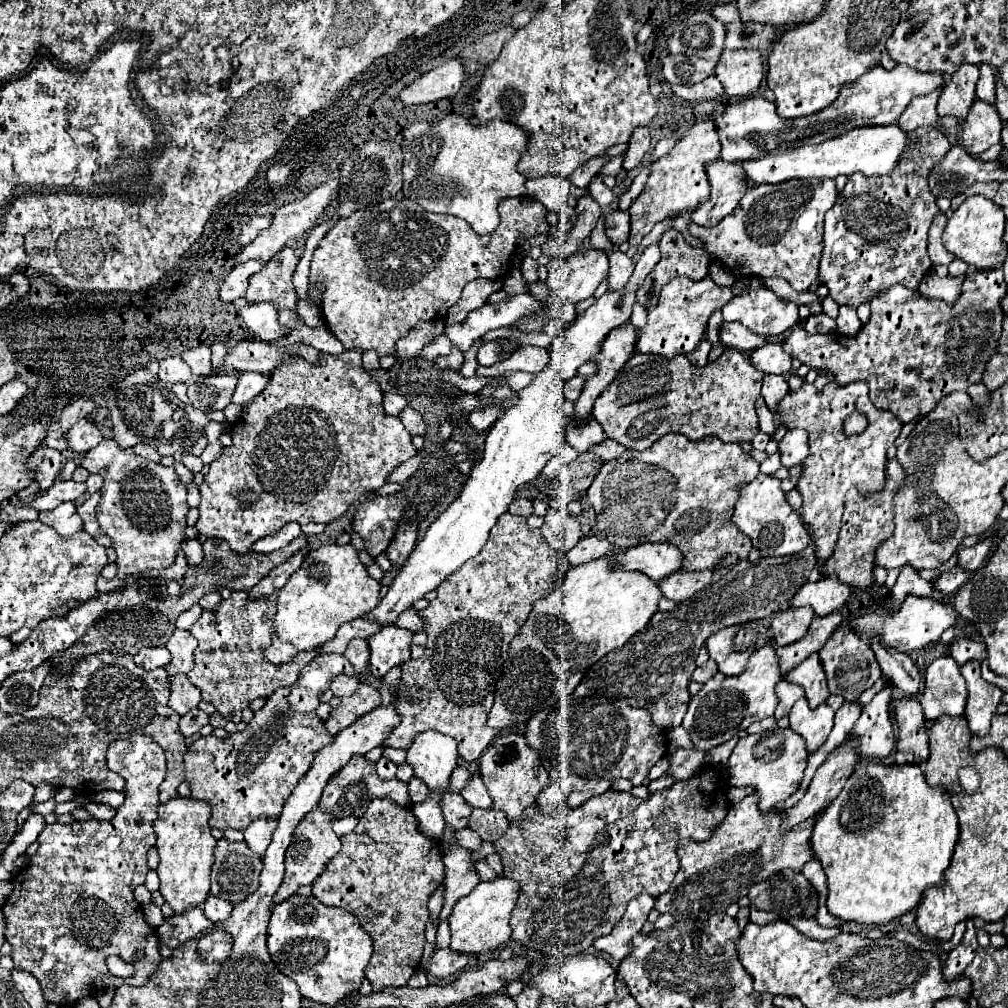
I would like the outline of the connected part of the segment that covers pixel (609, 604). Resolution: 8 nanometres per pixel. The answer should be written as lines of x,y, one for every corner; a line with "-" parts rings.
600,556
574,566
564,574
560,592
536,600
530,620
510,644
510,656
496,684
496,698
488,712
490,728
510,728
528,722
544,708
574,692
584,672
604,654
624,646
658,612
660,586
638,570
612,568
610,558

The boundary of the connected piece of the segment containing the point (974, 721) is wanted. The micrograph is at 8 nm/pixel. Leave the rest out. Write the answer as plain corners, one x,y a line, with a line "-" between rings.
978,660
966,662
960,670
962,670
962,676
966,678
966,688
968,688
964,718
972,734
986,736
990,728
990,720
996,714
996,706
1000,704
1002,690
982,680

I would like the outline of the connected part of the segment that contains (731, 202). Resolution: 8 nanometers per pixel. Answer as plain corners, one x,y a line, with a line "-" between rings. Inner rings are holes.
724,160
706,166
706,173
710,182
710,200
698,206
690,218
694,224
714,226
714,222
720,222
726,214
730,214
742,194
746,194
748,178
740,162

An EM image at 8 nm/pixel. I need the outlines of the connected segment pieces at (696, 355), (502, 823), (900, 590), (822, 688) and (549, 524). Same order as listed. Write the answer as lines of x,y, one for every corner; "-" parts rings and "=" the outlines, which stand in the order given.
702,340
702,346
698,346
698,350
694,350
694,352
690,352
690,354
686,354
686,356
690,358
690,362
692,362
694,366
706,366
706,362
708,362
708,354
710,354
710,350
712,350
712,346
710,346
710,342
708,342
708,340
=
474,808
468,826
472,830
476,830
482,840
496,842
506,832
508,818
506,818
506,814
502,810
494,810
494,808
=
906,564
900,568
900,576
892,588
892,604
898,606
898,602
902,602
902,598
906,598
908,594
914,594
920,598
934,598
936,592
938,588
934,586
932,580
924,580
916,568
=
816,652
810,654
810,658
806,658
800,666
790,670
790,674
786,674
786,680
800,684
806,690
806,698
812,708
826,702
830,696
826,686
826,674
822,670
822,662
=
550,508
542,526
542,536
546,538
550,548
568,554
582,538
580,522
572,514
562,514
556,508

